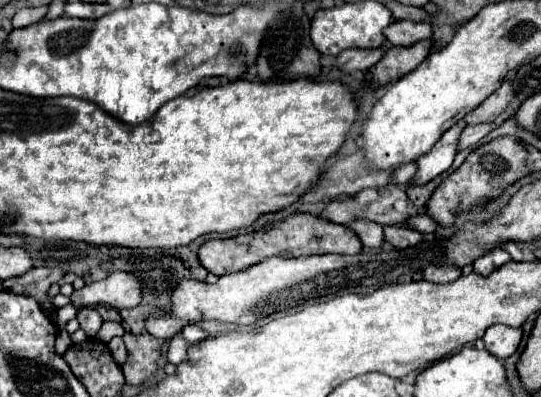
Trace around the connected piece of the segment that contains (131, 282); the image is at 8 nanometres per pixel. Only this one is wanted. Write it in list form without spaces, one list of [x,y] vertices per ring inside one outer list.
[[[114,271],[106,279],[96,281],[92,285],[84,285],[82,289],[72,293],[74,307],[94,307],[108,305],[114,309],[136,307],[142,301],[142,285],[134,273]]]

